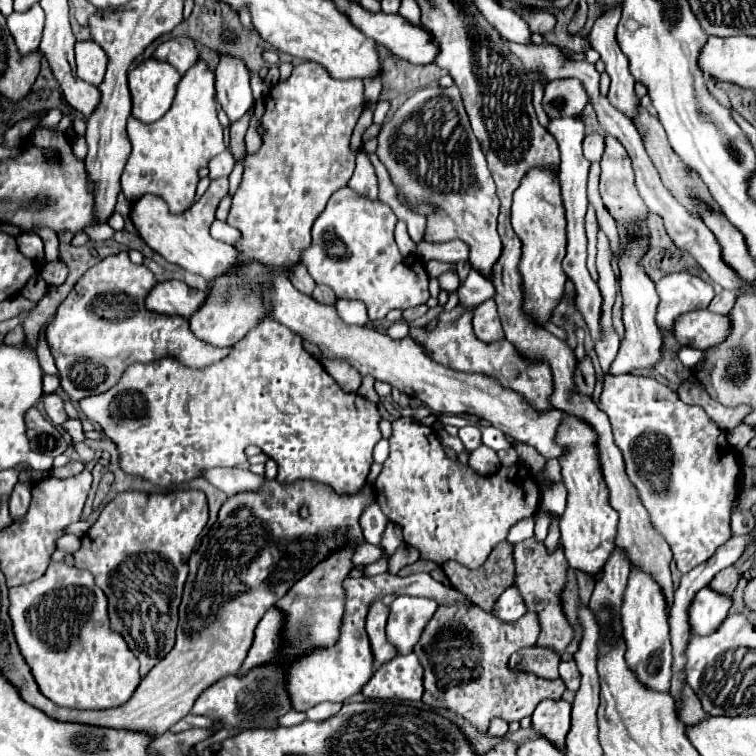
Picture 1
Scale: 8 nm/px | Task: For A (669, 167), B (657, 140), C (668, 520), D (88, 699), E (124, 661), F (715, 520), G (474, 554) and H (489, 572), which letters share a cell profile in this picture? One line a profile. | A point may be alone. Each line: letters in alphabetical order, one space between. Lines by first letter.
A B
C F
D E
G
H

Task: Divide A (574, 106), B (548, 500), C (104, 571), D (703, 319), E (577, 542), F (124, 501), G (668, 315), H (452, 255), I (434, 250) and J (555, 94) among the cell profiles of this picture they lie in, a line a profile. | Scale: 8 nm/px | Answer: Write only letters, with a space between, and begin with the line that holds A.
A J
B
C F
D
E
G
H I

